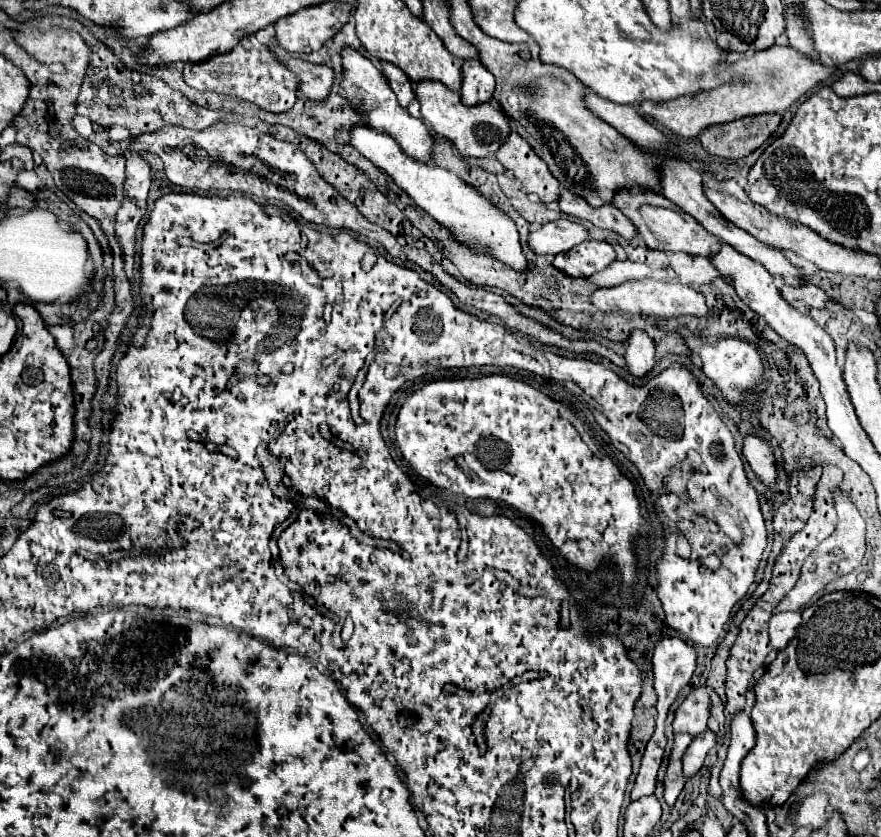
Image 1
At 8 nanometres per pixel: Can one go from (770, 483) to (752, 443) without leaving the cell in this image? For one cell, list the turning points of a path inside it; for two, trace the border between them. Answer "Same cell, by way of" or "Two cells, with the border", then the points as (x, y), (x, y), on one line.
Same cell, by way of (762, 463)

